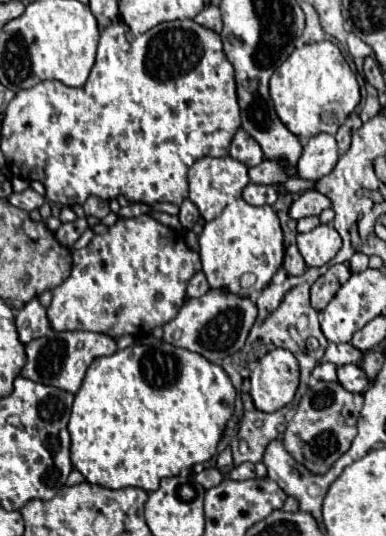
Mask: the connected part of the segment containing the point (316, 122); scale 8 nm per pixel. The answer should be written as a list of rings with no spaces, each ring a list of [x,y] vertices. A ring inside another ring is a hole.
[[[313,42],[293,50],[293,54],[273,72],[269,88],[281,122],[295,136],[303,138],[311,138],[319,132],[335,134],[359,104],[357,78],[333,42]]]

